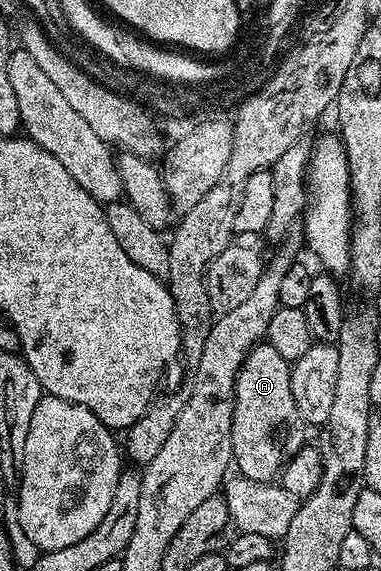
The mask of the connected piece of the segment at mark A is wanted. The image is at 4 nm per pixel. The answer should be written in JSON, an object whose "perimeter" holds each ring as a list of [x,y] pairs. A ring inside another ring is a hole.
{"perimeter":[[[261,342],[248,353],[244,364],[240,368],[240,377],[236,380],[236,409],[232,419],[232,458],[234,468],[241,477],[246,480],[262,480],[272,482],[281,475],[282,469],[288,463],[288,459],[294,453],[305,447],[304,431],[306,425],[300,419],[300,411],[294,402],[294,394],[290,390],[290,371],[289,361],[274,350],[266,342]]]}

